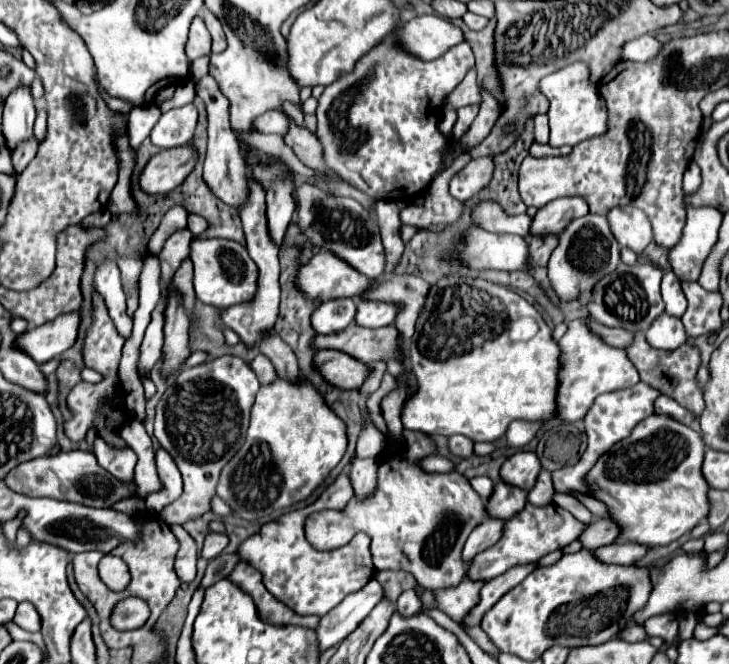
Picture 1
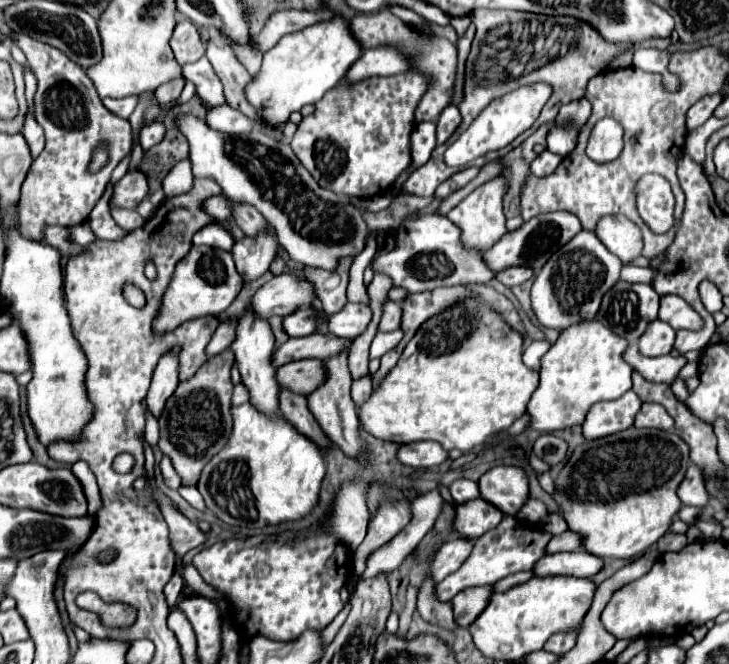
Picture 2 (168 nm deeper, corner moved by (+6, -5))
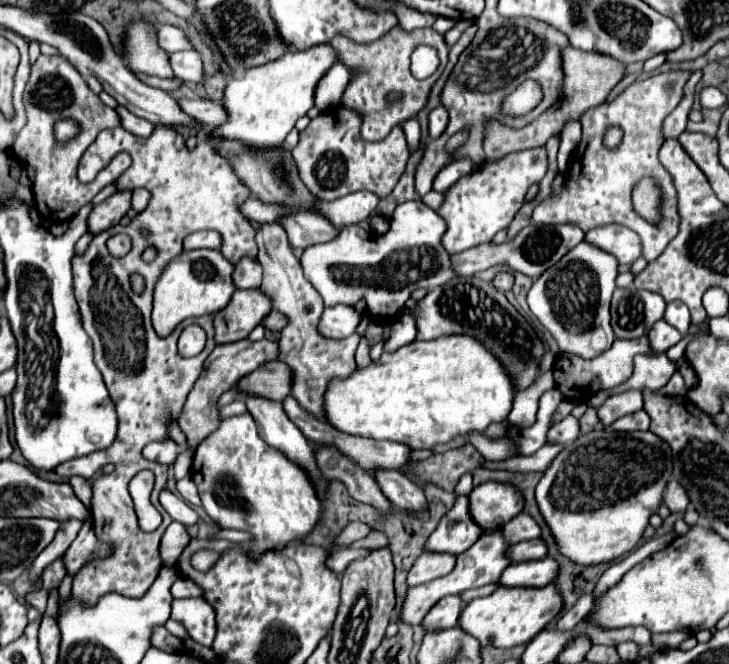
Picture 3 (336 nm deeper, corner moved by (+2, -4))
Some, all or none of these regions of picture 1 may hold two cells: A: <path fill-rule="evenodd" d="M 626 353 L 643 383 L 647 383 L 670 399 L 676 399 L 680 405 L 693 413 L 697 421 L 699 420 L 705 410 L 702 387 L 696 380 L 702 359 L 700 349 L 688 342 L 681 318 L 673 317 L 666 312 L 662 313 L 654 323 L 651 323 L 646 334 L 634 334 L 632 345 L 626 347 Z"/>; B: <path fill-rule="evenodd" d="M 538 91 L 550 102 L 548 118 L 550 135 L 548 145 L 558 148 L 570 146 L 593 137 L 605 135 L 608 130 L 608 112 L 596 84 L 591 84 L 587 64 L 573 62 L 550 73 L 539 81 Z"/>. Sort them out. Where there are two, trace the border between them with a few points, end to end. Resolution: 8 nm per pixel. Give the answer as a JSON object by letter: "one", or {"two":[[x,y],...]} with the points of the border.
{"A":{"two":[[644,334],[645,339],[652,346],[663,350],[674,349],[687,342]]},"B":"one"}

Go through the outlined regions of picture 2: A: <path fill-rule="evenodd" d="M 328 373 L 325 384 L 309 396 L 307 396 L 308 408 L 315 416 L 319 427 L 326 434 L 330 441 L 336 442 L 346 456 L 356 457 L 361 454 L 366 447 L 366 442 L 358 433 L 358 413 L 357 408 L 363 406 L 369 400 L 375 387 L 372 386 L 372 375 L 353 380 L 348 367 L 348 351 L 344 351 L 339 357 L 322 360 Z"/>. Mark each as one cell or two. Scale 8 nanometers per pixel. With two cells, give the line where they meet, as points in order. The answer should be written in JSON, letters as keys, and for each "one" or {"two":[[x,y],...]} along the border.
{"A":{"two":[[354,381],[351,384],[349,394],[356,408]]}}

